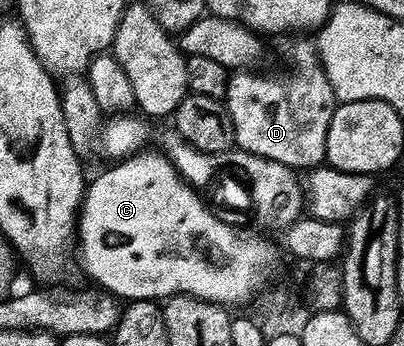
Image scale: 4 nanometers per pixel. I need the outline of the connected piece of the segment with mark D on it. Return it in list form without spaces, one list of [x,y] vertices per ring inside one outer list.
[[[307,37],[292,39],[295,40],[283,47],[283,59],[291,66],[288,75],[258,75],[255,69],[236,70],[229,81],[225,102],[233,121],[235,147],[238,150],[260,155],[269,161],[281,161],[294,169],[314,169],[327,158],[329,121],[333,121],[337,100],[333,85],[329,85],[329,77],[324,73],[323,63],[319,60],[318,46],[312,40],[310,43]]]

